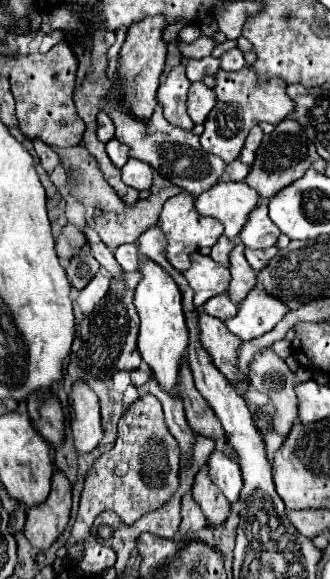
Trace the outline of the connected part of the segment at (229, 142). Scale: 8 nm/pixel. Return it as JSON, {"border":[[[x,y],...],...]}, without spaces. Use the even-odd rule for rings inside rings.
{"border":[[[250,66],[242,68],[240,72],[218,70],[214,92],[218,96],[218,104],[204,122],[204,134],[200,136],[200,142],[204,152],[220,156],[226,164],[240,156],[240,150],[252,126],[264,120],[278,124],[292,112],[292,100],[286,96],[286,82],[272,78],[266,84],[258,84],[256,74],[250,70]]]}

